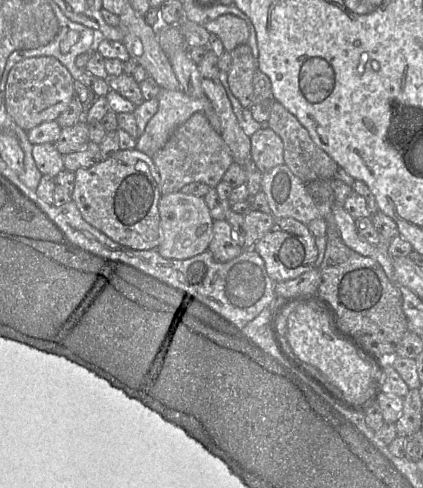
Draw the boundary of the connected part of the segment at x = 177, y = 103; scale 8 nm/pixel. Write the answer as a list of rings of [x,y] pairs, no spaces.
[[[162,88],[157,98],[158,110],[137,139],[137,150],[153,157],[166,144],[176,128],[196,112],[203,113],[212,128],[220,133],[220,119],[206,95],[192,98],[181,89]]]

